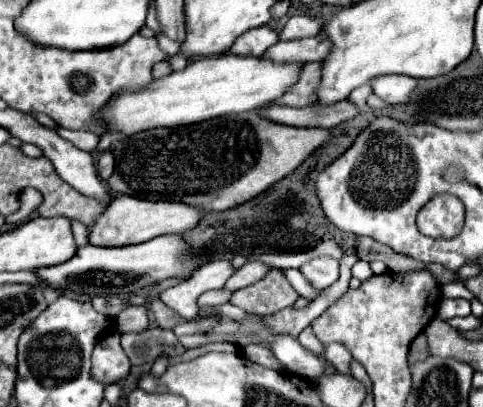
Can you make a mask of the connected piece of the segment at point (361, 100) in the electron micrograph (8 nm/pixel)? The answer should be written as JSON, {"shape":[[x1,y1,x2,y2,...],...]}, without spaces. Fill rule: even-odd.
{"shape":[[365,84,365,86,361,86,361,88,355,88,351,94,349,94,349,102,353,102,357,108,359,108,359,112,365,112,367,110,367,98,369,98,369,94,371,94,373,90]]}

